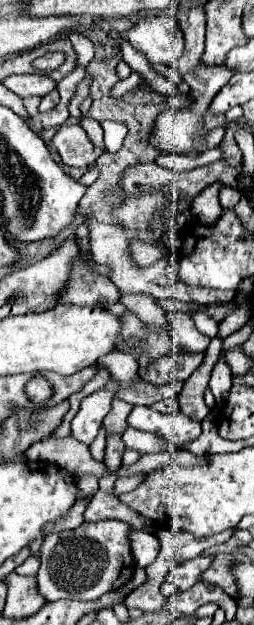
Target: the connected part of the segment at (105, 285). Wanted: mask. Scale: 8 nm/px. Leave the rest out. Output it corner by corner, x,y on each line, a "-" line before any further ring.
83,260
75,264
69,276
69,284
61,296
63,304
77,304
77,306
93,306
93,308
107,308
109,304
115,304
121,300
121,292
117,286
99,276
97,272
91,272

